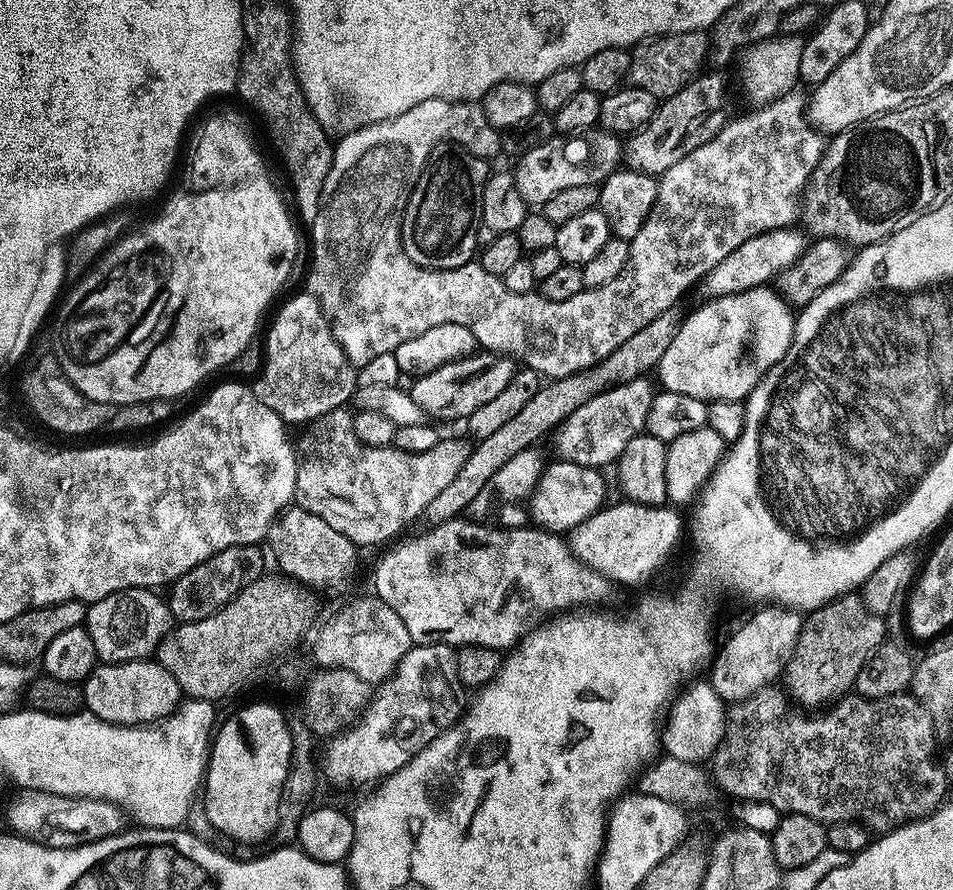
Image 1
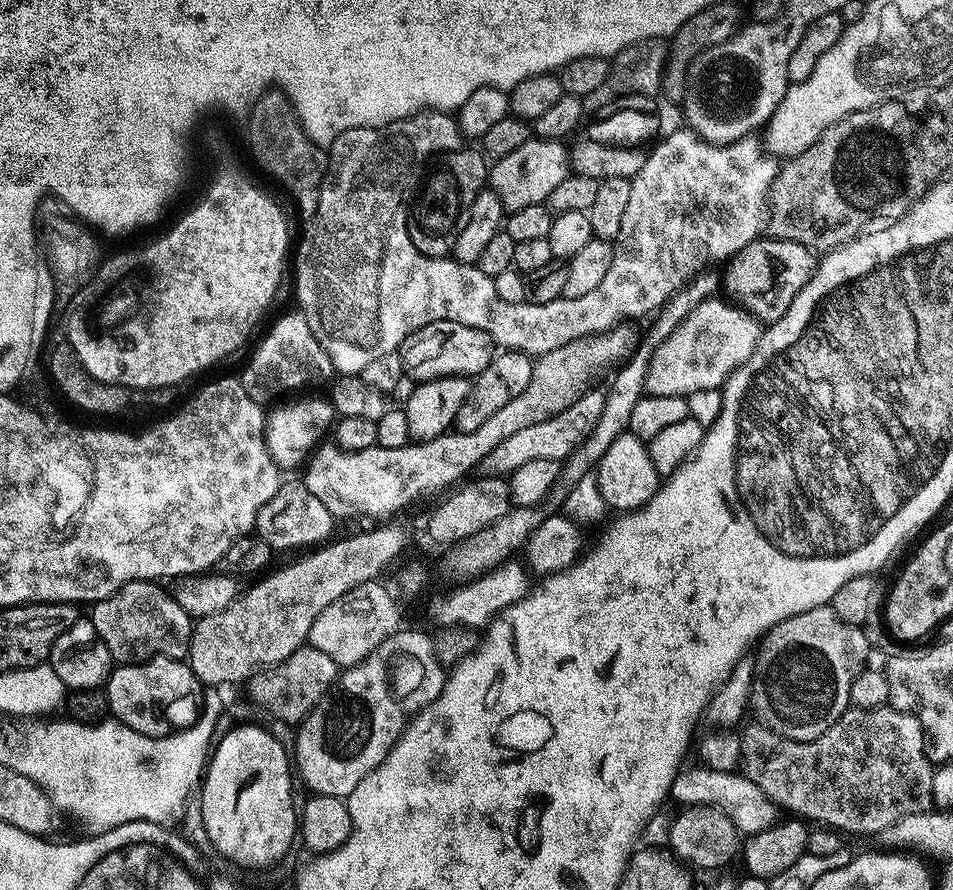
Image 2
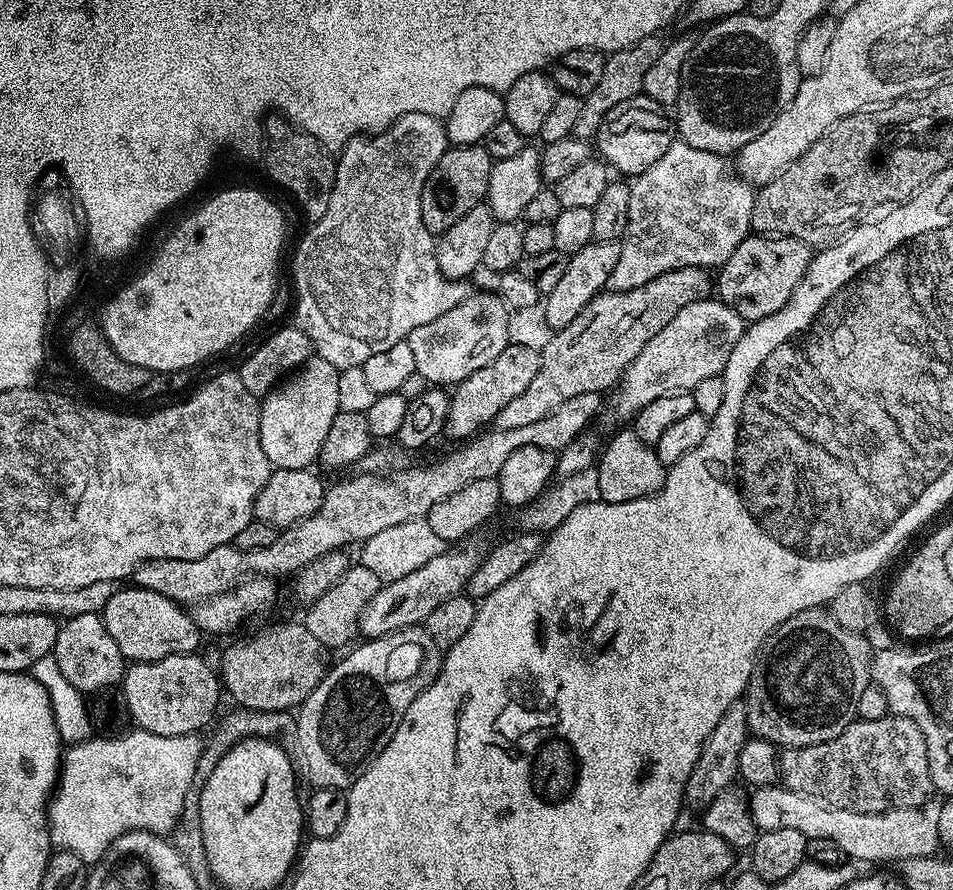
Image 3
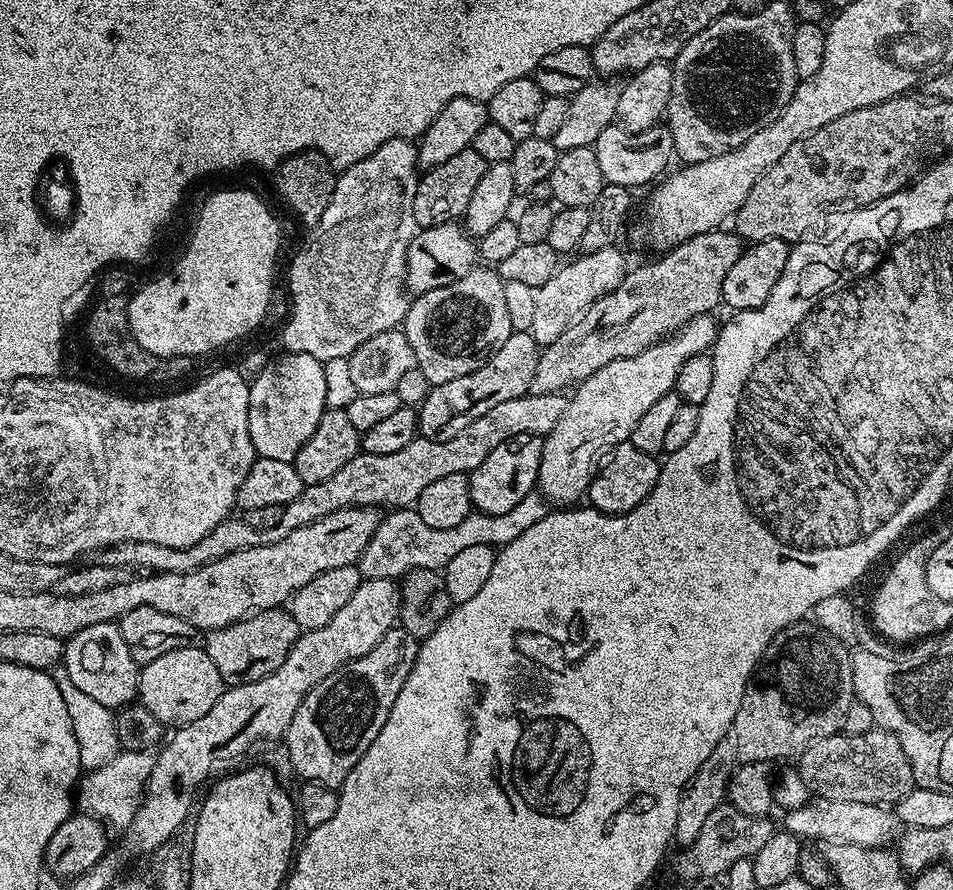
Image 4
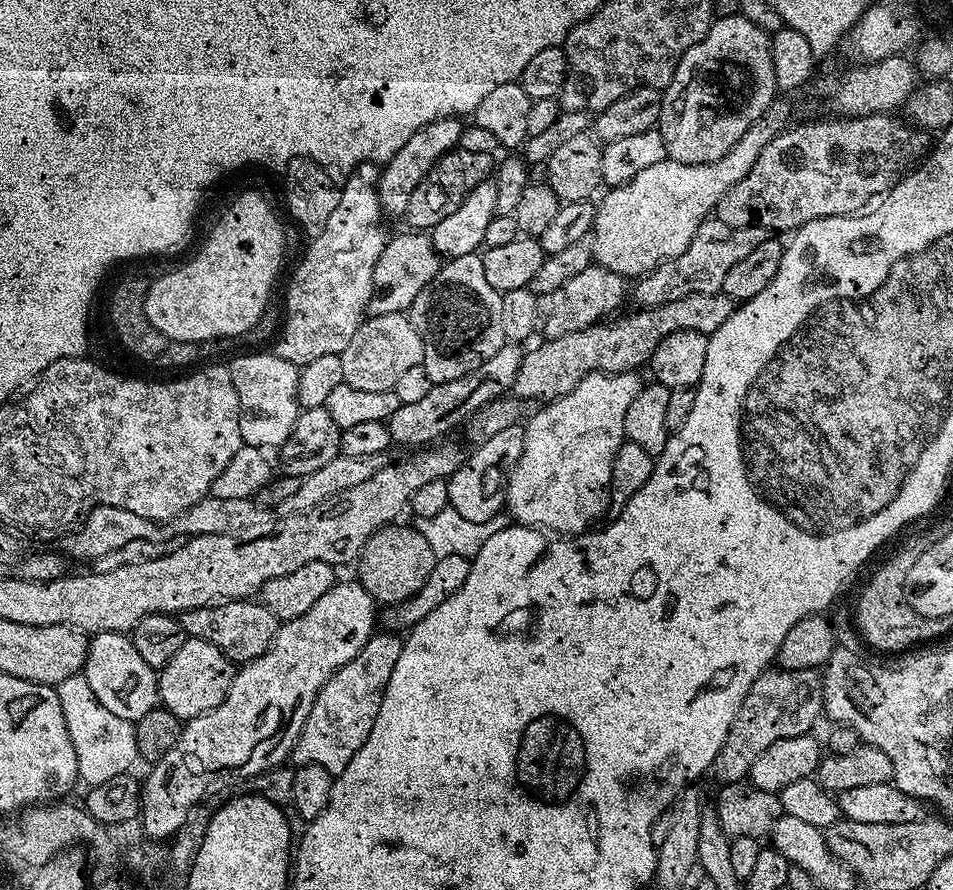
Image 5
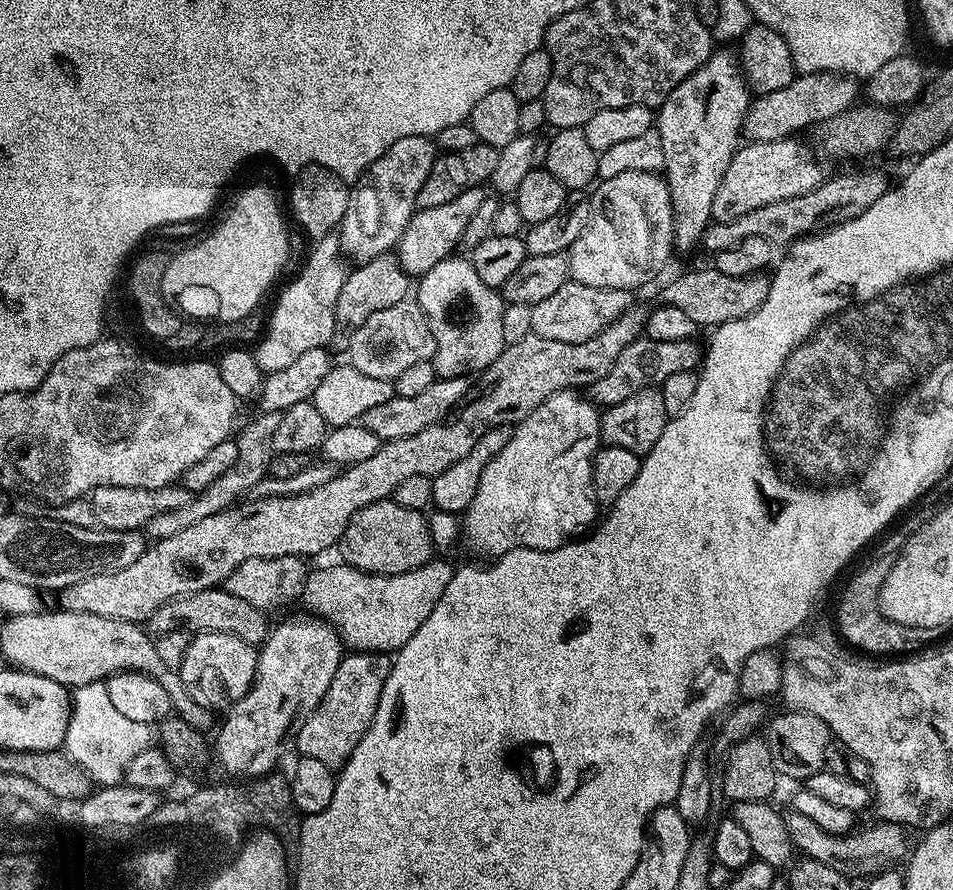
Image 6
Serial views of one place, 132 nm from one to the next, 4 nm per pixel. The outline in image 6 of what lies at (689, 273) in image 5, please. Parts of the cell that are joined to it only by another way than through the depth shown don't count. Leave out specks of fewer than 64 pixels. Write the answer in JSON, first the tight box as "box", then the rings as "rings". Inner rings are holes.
{"box":[702,172,890,254],"rings":[[[848,172],[834,180],[822,182],[819,187],[806,194],[798,194],[794,198],[786,198],[782,202],[770,202],[770,206],[758,206],[758,210],[750,210],[750,214],[742,214],[742,218],[730,222],[709,223],[702,239],[702,248],[709,254],[725,252],[738,242],[751,236],[766,238],[773,246],[787,246],[801,236],[811,236],[823,229],[831,228],[844,220],[852,220],[861,216],[890,187],[890,180],[874,172]]]}

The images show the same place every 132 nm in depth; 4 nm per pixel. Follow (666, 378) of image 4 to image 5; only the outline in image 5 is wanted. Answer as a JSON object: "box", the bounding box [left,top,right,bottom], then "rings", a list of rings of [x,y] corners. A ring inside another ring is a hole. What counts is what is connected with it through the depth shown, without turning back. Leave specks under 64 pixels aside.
{"box":[504,372,642,538],"rings":[[[591,372],[577,382],[570,394],[537,407],[540,409],[523,425],[522,454],[508,475],[508,488],[504,491],[506,512],[517,525],[575,538],[589,531],[597,523],[595,520],[610,508],[612,467],[616,451],[626,440],[626,410],[630,410],[630,402],[638,398],[642,387],[638,377],[636,372]]]}

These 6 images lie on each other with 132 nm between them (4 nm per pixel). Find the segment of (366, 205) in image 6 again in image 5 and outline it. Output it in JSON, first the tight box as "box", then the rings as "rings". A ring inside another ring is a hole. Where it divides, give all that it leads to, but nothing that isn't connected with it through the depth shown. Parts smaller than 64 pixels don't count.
{"box":[376,118,465,217],"rings":[[[449,118],[447,120],[435,120],[410,138],[394,158],[390,158],[387,164],[383,165],[380,182],[376,185],[376,193],[380,199],[380,206],[389,217],[403,217],[410,206],[410,194],[418,190],[418,186],[426,178],[426,174],[436,165],[436,162],[444,157],[445,154],[457,147],[460,136],[464,133],[465,125],[459,119]]]}

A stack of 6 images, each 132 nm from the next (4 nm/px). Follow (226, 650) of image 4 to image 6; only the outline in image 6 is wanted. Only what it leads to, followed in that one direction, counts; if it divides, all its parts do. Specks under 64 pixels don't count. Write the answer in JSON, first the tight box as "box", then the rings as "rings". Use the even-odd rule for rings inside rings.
{"box":[151,586,270,646],"rings":[[[217,586],[195,592],[193,596],[182,596],[163,604],[152,615],[151,627],[156,627],[157,633],[169,632],[175,628],[183,628],[189,634],[197,632],[217,632],[218,634],[234,634],[234,638],[242,638],[242,642],[259,646],[268,638],[270,623],[261,609],[250,606],[242,598],[228,592],[227,587]]]}

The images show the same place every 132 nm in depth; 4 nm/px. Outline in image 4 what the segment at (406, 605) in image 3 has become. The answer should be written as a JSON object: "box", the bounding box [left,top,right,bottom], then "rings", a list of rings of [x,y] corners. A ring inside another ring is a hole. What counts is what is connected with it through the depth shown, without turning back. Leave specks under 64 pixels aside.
{"box":[123,579,400,854],"rings":[[[361,579],[358,590],[354,590],[350,602],[346,602],[346,606],[342,606],[342,610],[338,610],[338,614],[334,614],[334,618],[330,618],[330,622],[326,622],[326,626],[301,631],[290,654],[286,654],[286,662],[282,662],[282,666],[278,666],[278,670],[266,674],[266,678],[258,678],[258,682],[246,682],[225,687],[218,702],[214,702],[214,706],[210,706],[206,715],[194,722],[177,727],[173,731],[176,733],[172,737],[169,735],[163,747],[155,753],[150,778],[147,786],[144,787],[144,799],[134,814],[130,826],[123,833],[125,846],[132,852],[156,854],[182,826],[186,815],[192,808],[192,791],[199,784],[206,783],[205,785],[207,785],[233,771],[235,764],[232,763],[242,759],[255,744],[260,744],[263,740],[276,742],[283,738],[288,732],[294,713],[298,711],[298,706],[302,706],[306,694],[310,694],[310,690],[314,690],[314,686],[318,686],[318,682],[322,682],[322,678],[330,678],[330,674],[334,674],[334,670],[346,666],[354,658],[362,658],[362,654],[370,654],[370,650],[374,650],[374,646],[378,646],[378,642],[382,642],[385,634],[397,627],[399,618],[400,589],[397,581],[395,579]]]}

